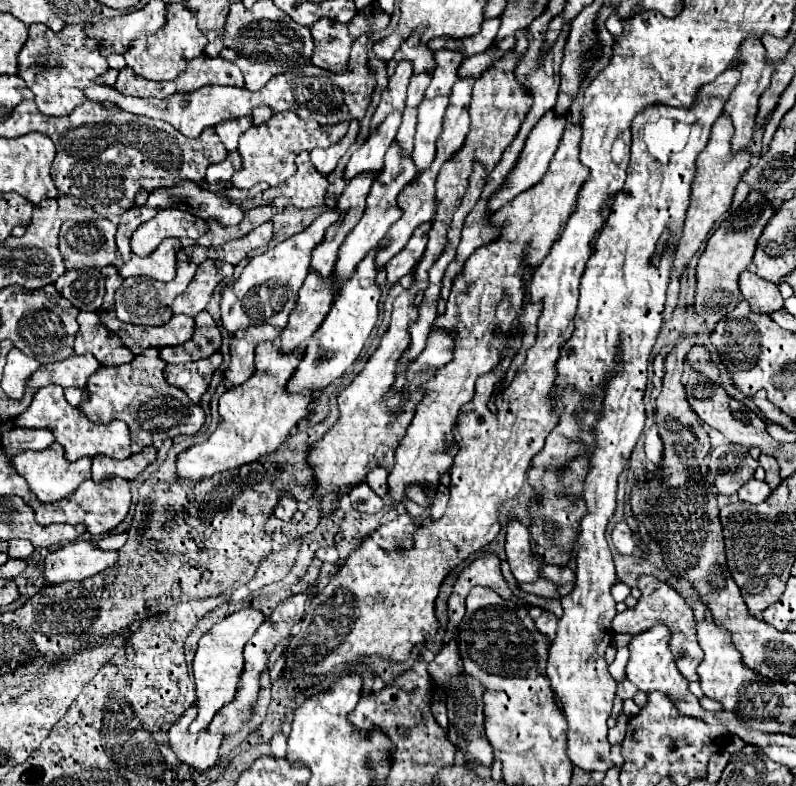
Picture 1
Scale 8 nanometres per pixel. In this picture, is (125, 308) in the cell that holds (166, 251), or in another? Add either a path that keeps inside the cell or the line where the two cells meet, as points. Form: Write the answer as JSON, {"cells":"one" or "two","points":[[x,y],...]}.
{"cells":"two","points":[[125,279],[129,277],[143,277],[151,278],[152,280],[157,280],[158,282],[168,283],[174,280],[174,278],[176,277],[177,262]]}

